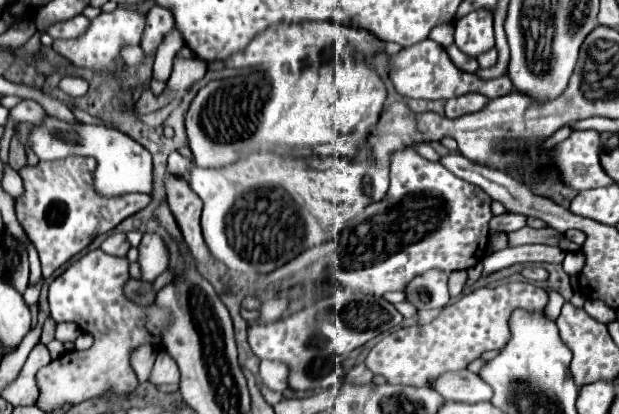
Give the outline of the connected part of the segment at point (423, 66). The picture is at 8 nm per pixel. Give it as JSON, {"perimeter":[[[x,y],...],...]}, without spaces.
{"perimeter":[[[430,38],[414,44],[414,46],[402,48],[398,54],[392,54],[388,58],[388,72],[390,72],[390,80],[392,80],[394,88],[406,98],[448,100],[454,96],[468,94],[468,92],[482,92],[488,98],[498,98],[498,96],[504,96],[512,90],[512,82],[508,76],[500,76],[494,80],[478,80],[474,74],[458,70],[452,64],[452,60],[448,58],[446,50]]]}

